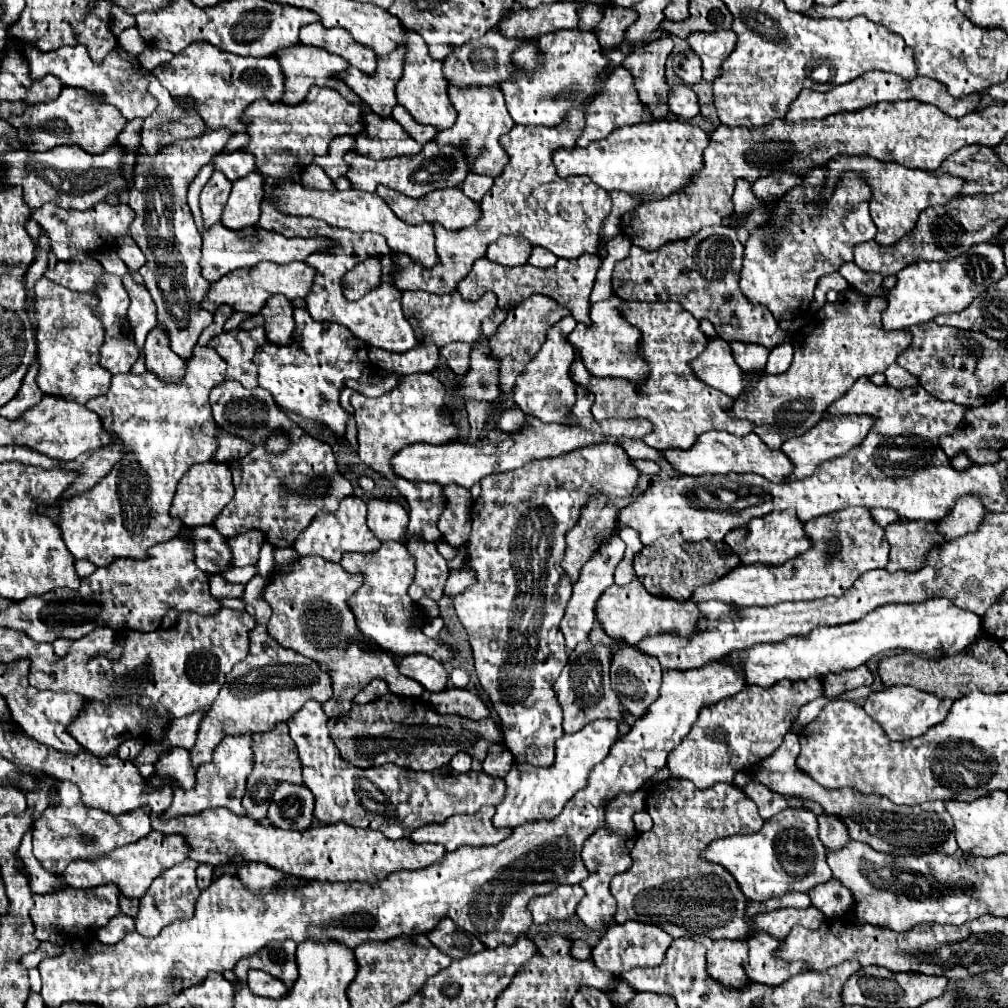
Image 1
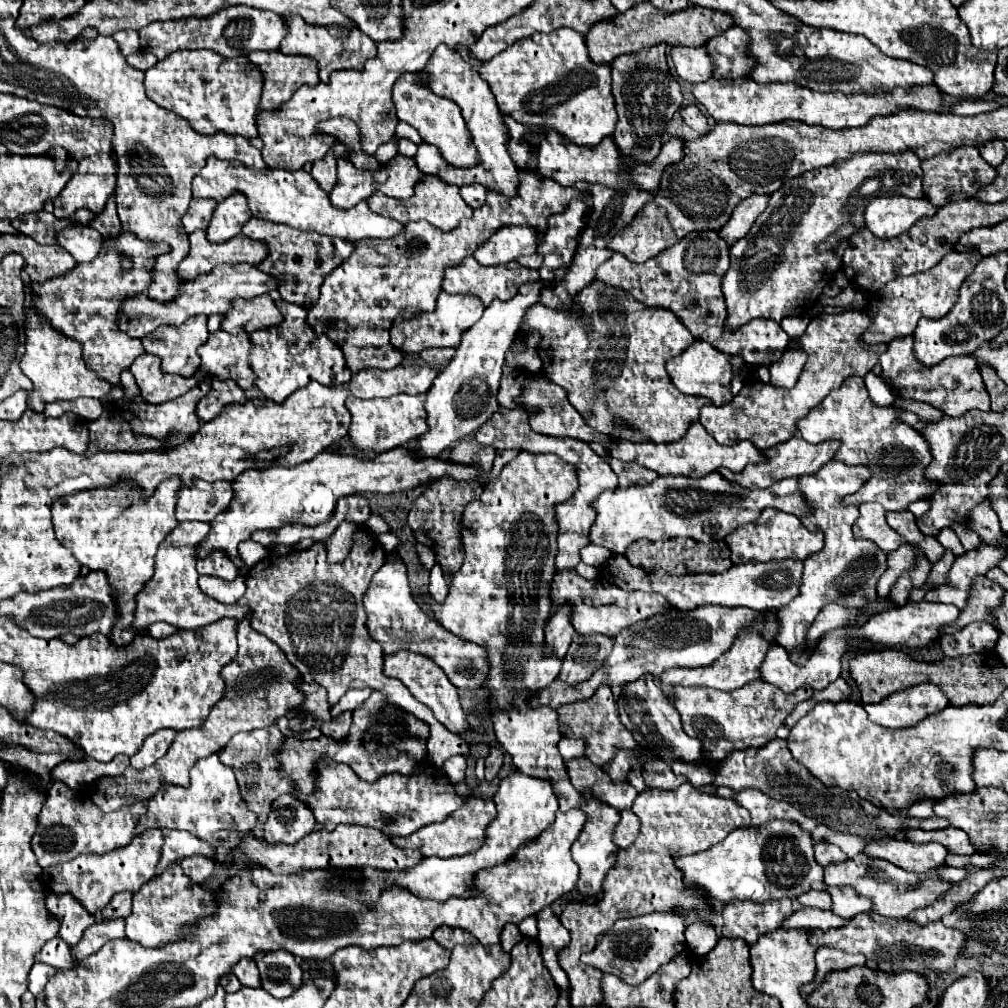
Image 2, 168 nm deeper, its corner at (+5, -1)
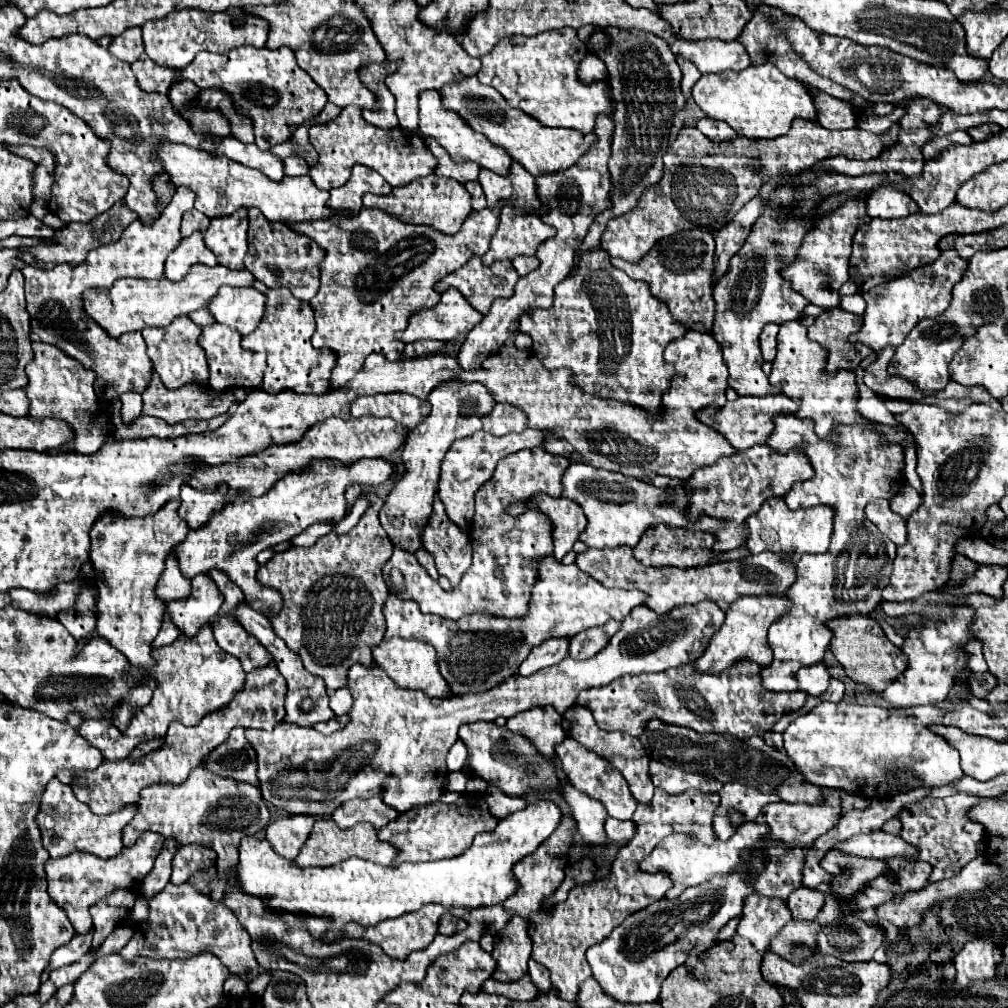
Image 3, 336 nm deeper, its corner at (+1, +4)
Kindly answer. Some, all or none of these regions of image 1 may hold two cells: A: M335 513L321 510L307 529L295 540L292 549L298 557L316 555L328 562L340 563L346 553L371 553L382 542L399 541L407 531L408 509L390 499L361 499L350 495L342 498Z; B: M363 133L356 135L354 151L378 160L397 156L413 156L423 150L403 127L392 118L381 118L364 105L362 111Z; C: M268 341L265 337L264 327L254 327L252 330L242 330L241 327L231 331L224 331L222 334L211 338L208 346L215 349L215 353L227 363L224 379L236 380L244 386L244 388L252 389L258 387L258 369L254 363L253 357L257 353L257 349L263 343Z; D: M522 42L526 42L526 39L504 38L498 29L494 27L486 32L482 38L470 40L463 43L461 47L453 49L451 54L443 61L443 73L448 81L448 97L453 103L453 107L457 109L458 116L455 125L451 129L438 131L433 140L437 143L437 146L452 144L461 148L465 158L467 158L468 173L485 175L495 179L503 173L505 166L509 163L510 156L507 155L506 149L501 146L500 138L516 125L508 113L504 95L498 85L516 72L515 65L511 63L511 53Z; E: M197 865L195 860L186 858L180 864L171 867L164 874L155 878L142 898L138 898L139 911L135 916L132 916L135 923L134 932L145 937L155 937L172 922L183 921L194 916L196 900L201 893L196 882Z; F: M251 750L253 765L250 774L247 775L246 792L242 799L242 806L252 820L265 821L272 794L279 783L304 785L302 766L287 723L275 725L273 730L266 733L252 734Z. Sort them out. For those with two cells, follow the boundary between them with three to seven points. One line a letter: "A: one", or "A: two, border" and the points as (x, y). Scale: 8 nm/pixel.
A: two, border (366, 500), (366, 525), (381, 542)
B: one
C: one
D: two, border (448, 83), (450, 82), (454, 85), (497, 85)
E: one
F: one

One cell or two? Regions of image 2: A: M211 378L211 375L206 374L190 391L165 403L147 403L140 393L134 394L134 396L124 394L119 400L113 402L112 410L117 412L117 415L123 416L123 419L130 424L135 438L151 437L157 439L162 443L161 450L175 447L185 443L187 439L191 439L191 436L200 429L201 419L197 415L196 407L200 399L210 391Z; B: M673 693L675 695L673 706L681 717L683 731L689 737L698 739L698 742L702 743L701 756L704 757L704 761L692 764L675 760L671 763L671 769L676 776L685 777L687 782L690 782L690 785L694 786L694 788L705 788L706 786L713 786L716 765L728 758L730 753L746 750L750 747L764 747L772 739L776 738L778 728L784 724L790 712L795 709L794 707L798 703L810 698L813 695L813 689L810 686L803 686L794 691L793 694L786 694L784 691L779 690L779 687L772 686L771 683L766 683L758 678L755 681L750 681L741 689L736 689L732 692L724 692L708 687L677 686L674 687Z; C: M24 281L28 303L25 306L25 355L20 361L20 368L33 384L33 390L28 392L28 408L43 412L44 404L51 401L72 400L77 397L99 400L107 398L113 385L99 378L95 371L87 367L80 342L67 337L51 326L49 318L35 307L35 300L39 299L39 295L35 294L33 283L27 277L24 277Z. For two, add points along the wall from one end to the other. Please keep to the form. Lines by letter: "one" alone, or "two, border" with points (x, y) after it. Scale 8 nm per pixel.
A: one
B: one
C: one

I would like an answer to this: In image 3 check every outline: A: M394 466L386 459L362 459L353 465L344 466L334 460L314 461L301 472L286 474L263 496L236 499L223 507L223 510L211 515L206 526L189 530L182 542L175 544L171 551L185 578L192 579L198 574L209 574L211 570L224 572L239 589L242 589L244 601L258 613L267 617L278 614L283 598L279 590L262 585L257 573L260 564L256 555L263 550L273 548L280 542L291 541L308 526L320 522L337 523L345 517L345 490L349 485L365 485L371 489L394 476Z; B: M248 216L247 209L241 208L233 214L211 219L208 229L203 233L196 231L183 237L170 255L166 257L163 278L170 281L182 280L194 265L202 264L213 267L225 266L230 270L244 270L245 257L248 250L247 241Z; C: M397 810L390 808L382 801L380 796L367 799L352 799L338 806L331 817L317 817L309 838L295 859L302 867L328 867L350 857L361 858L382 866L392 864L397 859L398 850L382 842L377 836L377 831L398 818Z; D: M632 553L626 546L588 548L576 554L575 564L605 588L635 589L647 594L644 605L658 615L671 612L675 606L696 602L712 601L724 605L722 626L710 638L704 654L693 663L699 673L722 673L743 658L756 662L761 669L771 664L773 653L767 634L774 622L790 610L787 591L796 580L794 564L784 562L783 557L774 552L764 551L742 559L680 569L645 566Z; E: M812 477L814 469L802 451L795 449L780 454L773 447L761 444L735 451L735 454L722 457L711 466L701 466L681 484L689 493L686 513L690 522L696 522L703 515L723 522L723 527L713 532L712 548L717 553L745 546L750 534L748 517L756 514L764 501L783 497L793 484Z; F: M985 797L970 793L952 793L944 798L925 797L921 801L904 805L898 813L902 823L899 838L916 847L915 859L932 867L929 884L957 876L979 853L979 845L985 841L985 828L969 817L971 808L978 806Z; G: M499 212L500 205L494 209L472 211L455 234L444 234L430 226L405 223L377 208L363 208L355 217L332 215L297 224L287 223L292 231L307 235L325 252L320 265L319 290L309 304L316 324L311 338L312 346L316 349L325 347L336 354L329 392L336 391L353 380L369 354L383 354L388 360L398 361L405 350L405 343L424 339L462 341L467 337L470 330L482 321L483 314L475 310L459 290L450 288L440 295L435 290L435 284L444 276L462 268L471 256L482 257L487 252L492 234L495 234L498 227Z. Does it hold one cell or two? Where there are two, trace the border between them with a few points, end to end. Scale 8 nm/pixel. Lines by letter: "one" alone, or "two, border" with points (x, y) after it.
A: one
B: two, border (203, 232), (203, 243), (215, 256), (217, 264)
C: two, border (331, 817), (342, 828), (350, 827), (361, 821), (367, 821), (376, 831)
D: two, border (786, 593), (745, 594), (724, 606)
E: one
F: one
G: two, border (441, 295), (432, 307), (416, 309), (409, 316), (407, 325), (396, 335), (404, 343)

